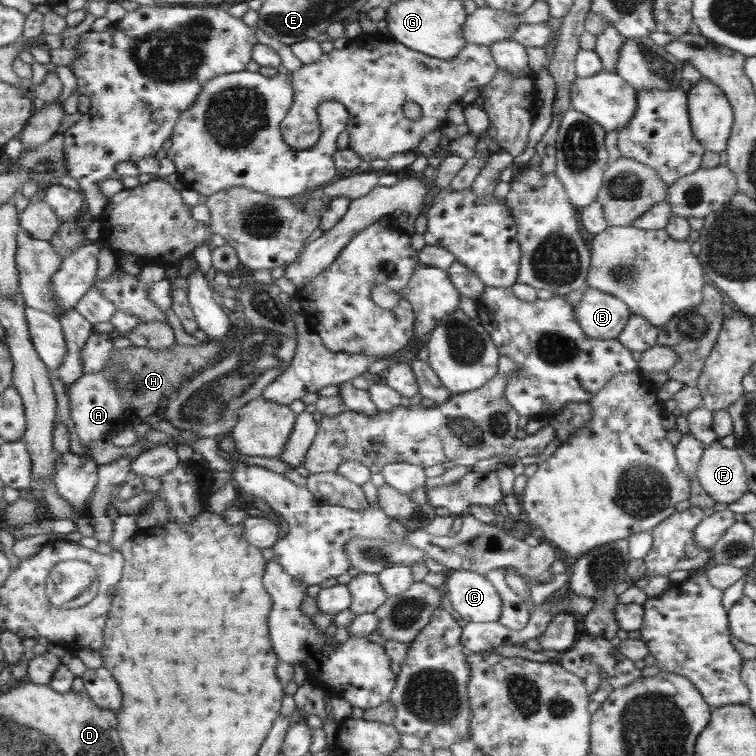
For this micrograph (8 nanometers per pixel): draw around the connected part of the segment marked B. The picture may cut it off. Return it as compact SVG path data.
M590 288L583 294L574 317L584 333L593 339L617 339L631 316L627 305L612 294Z

